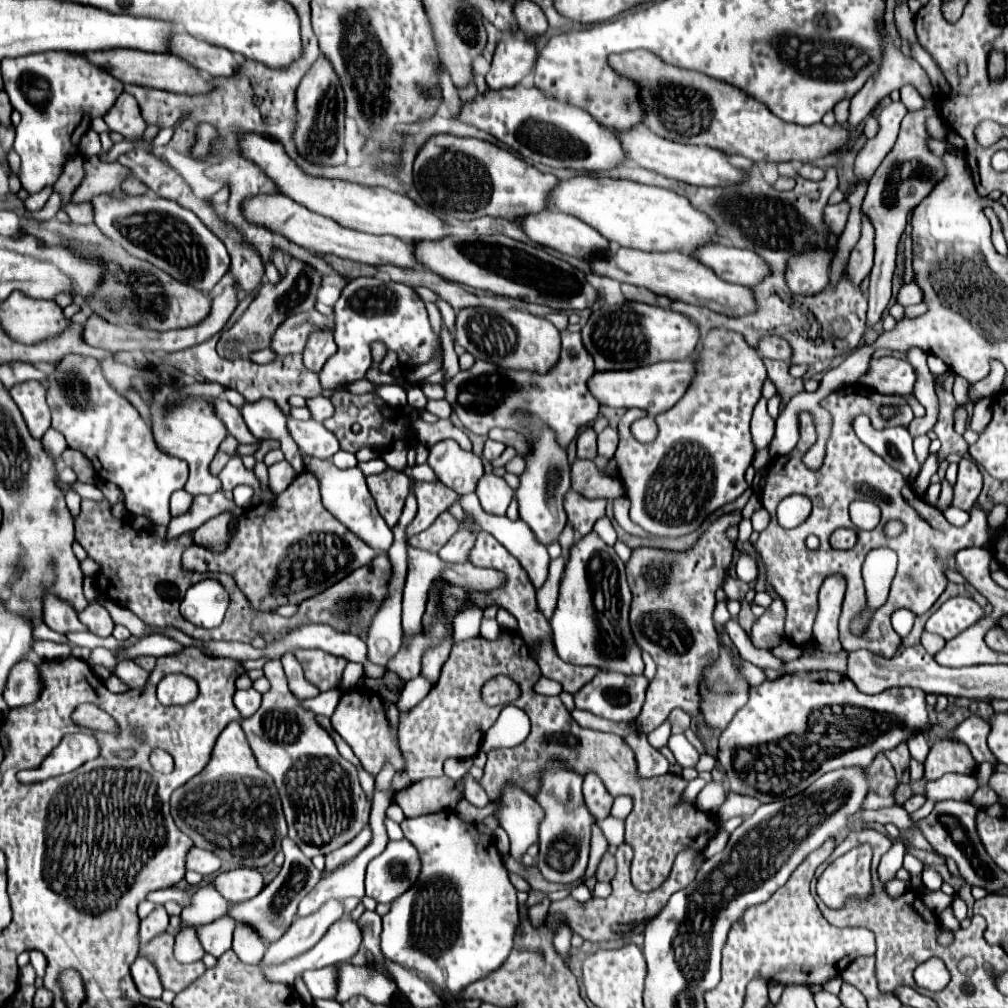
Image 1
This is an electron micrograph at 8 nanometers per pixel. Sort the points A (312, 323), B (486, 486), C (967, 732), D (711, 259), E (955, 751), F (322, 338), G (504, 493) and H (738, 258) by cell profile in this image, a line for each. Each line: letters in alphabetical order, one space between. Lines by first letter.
A
B G
C
D H
E
F

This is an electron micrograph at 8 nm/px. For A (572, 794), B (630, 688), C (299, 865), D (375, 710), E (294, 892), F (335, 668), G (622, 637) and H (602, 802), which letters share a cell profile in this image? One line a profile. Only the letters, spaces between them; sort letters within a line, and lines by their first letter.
A
B
C E
D
F
G
H

